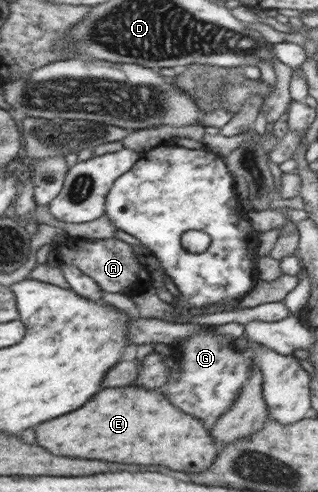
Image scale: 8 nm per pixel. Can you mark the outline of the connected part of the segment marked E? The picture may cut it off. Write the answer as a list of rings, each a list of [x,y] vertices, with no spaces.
[[[109,387],[97,393],[89,405],[81,405],[73,413],[55,417],[53,421],[45,421],[35,427],[37,445],[45,445],[45,449],[53,449],[53,453],[69,455],[69,457],[93,457],[101,461],[113,463],[137,463],[137,465],[163,465],[173,471],[183,473],[199,473],[209,468],[215,459],[217,445],[213,436],[203,429],[203,423],[195,417],[189,417],[183,410],[173,407],[161,393],[149,391],[145,387]]]

